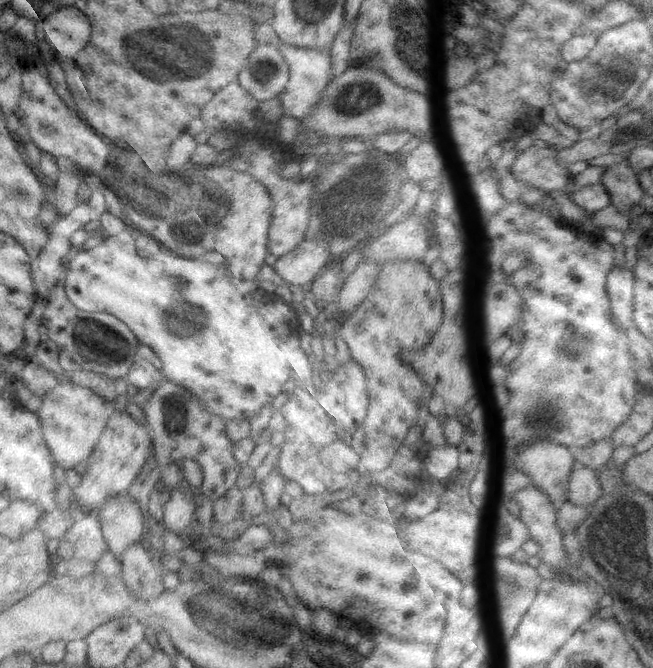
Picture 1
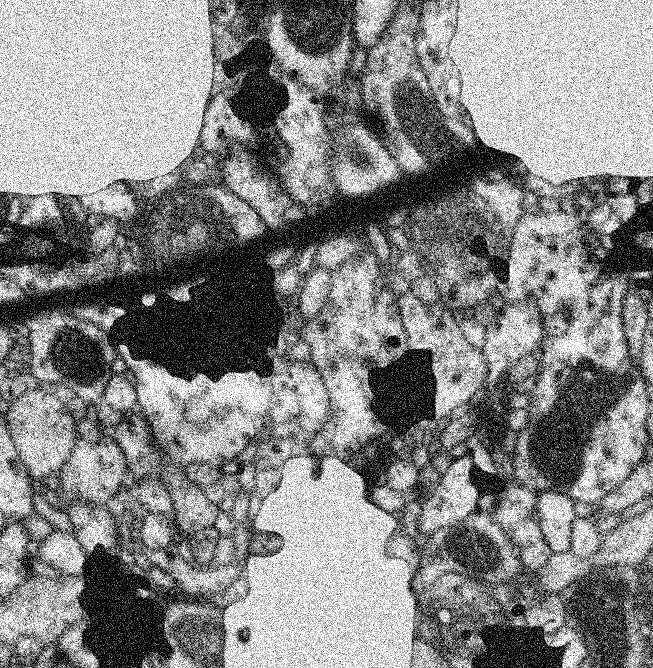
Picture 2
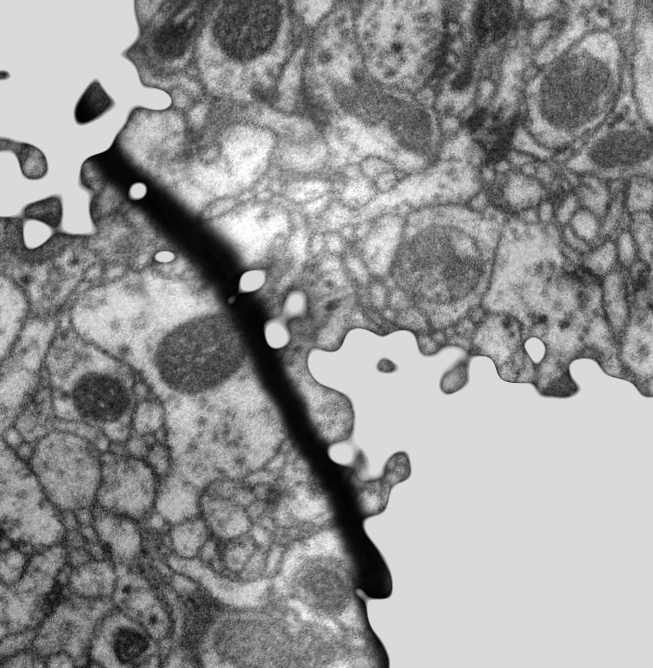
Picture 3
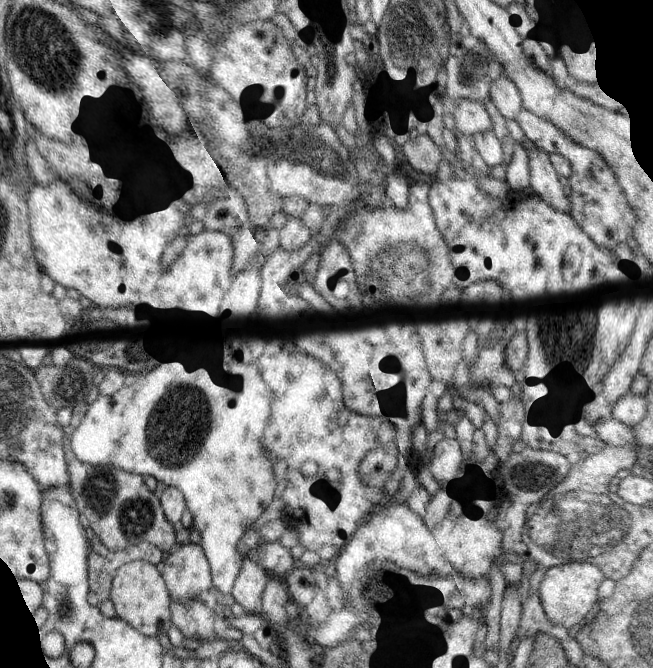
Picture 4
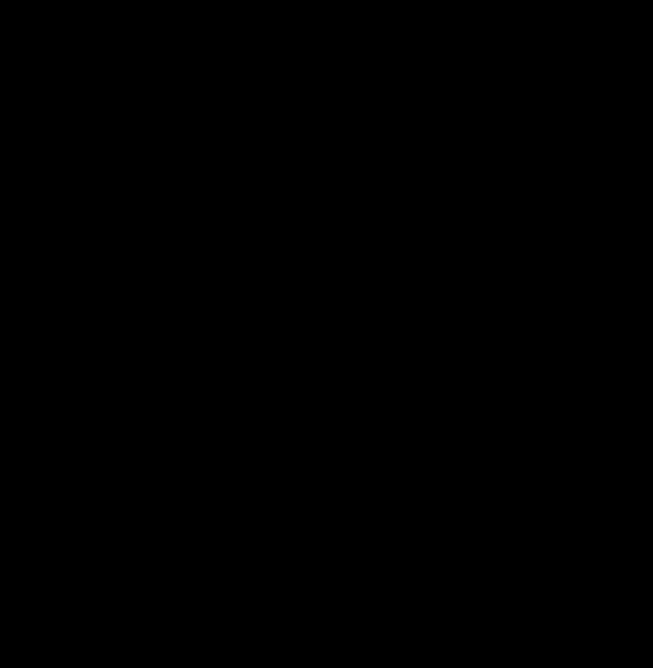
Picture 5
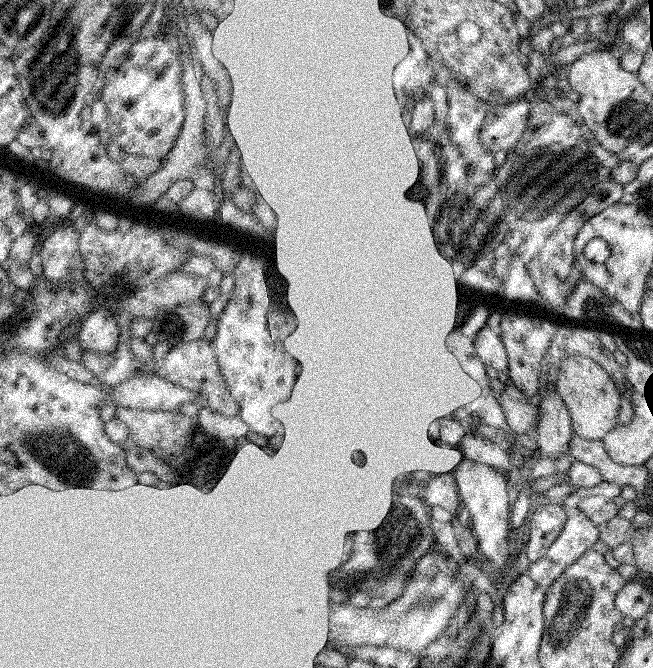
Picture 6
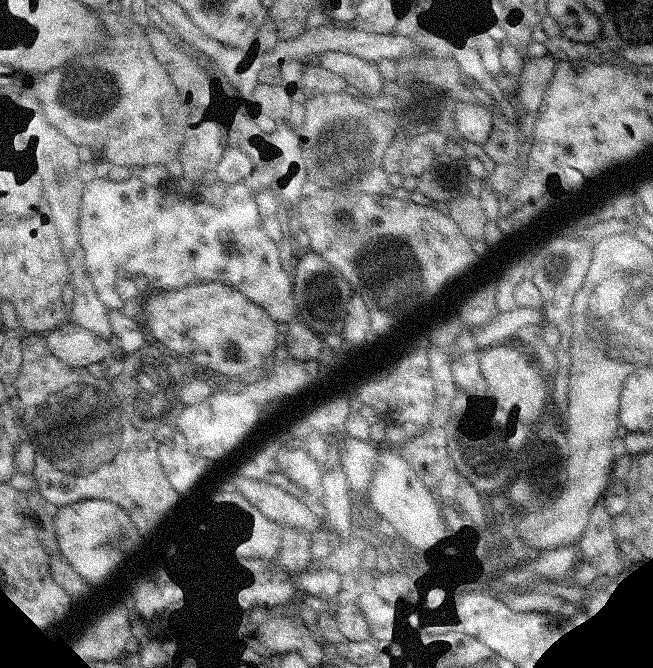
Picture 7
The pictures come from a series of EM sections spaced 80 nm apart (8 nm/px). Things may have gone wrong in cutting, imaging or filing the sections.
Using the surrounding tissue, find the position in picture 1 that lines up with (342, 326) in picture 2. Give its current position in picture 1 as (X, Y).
(379, 322)

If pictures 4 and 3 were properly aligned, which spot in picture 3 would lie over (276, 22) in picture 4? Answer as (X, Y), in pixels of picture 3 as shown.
(437, 3)

